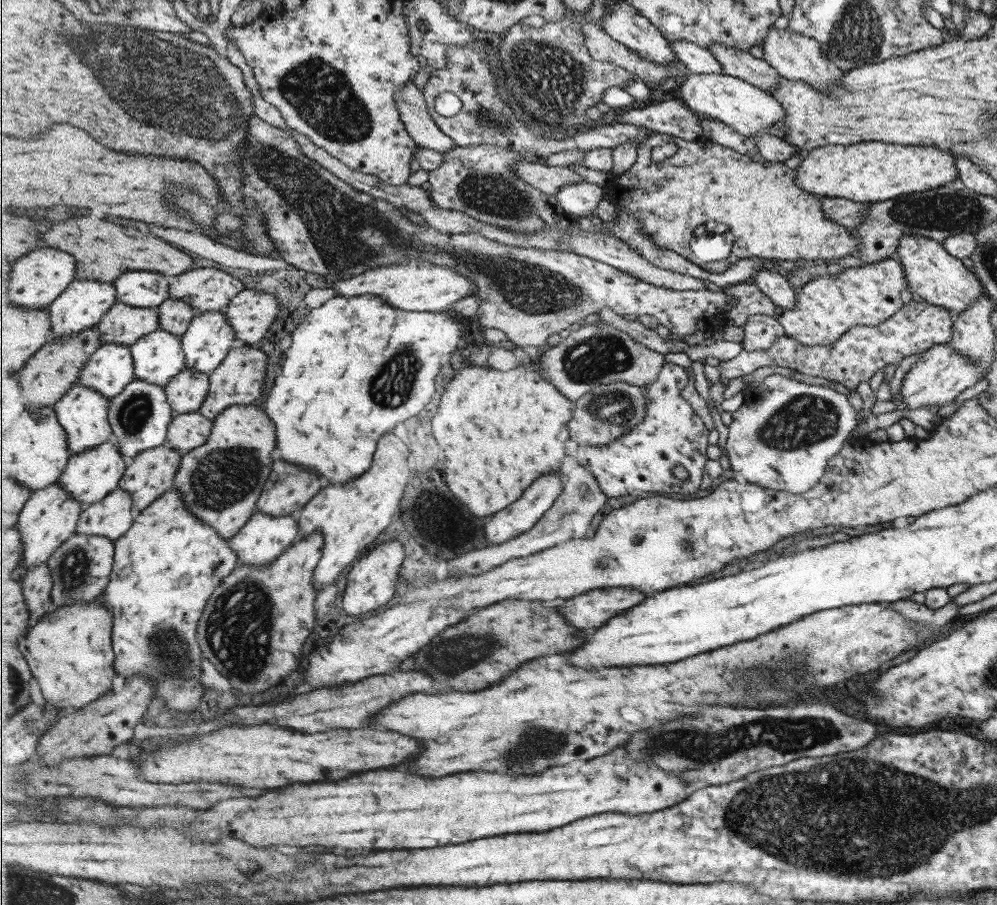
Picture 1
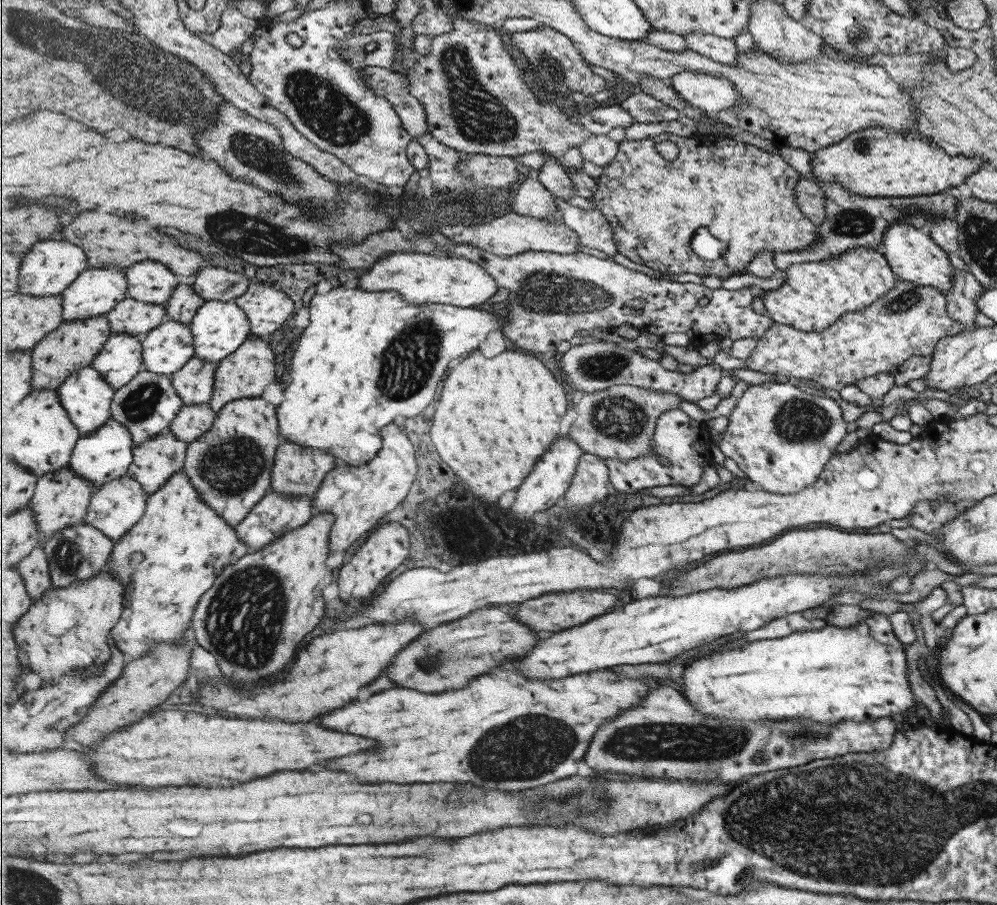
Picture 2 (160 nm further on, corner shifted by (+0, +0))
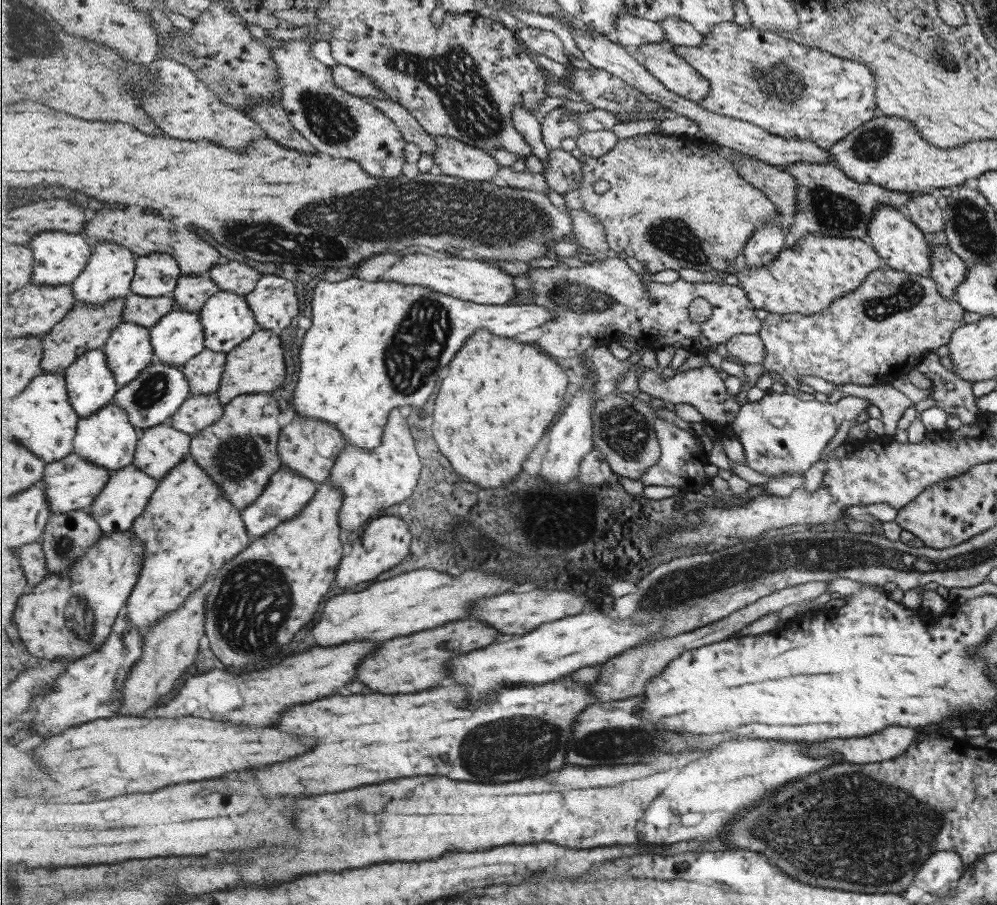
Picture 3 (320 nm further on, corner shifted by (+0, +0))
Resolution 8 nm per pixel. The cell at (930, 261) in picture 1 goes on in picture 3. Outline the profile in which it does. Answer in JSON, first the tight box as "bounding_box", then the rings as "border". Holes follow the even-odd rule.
{"bounding_box":[866,205,930,275],"border":[[[879,205],[874,208],[866,228],[868,243],[879,256],[882,265],[893,270],[919,275],[930,269],[930,245],[928,235],[920,231],[914,223],[903,217],[895,207]]]}

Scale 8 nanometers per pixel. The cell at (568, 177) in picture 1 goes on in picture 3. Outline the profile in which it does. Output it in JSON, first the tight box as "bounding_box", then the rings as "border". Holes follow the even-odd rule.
{"bounding_box":[434,136,500,182],"border":[[[452,136],[434,137],[437,148],[434,154],[436,171],[473,182],[493,182],[500,179],[497,160],[482,148],[471,146]]]}

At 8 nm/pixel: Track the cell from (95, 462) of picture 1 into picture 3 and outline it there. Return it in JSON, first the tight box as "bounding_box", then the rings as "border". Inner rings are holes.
{"bounding_box":[74,402,140,472],"border":[[[111,402],[97,414],[80,420],[74,440],[74,453],[79,454],[79,458],[115,472],[134,463],[140,437],[140,430],[131,424],[129,414],[121,406]]]}

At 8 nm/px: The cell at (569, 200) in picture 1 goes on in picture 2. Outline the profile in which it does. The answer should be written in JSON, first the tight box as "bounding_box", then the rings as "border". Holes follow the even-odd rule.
{"bounding_box":[540,154,576,200],"border":[[[551,154],[546,158],[540,169],[540,182],[555,196],[563,200],[569,200],[569,198],[573,198],[573,195],[576,195],[574,194],[574,185],[569,172]]]}

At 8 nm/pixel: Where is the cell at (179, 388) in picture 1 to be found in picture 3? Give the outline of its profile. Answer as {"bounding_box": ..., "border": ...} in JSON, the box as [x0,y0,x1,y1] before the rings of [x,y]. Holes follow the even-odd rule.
{"bounding_box":[181,349,228,396],"border":[[[205,349],[181,366],[187,375],[193,396],[207,396],[220,390],[228,361],[228,353]]]}

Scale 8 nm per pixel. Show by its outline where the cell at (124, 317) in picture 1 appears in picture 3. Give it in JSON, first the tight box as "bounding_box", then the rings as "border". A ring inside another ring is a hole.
{"bounding_box":[124,293,176,328],"border":[[[132,293],[126,297],[124,322],[139,323],[141,326],[153,328],[166,314],[176,308],[173,295],[162,297],[144,297]]]}

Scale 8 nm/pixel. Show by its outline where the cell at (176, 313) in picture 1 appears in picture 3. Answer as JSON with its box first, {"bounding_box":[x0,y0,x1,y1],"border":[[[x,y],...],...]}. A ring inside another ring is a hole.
{"bounding_box":[173,275,220,313],"border":[[[182,275],[173,292],[176,308],[197,313],[206,302],[220,291],[220,286],[209,275]]]}

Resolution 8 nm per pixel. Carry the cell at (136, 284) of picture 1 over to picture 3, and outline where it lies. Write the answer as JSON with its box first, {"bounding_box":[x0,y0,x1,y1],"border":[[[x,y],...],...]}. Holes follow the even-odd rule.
{"bounding_box":[132,254,182,297],"border":[[[172,254],[139,256],[132,292],[144,297],[171,296],[182,275],[180,264]]]}

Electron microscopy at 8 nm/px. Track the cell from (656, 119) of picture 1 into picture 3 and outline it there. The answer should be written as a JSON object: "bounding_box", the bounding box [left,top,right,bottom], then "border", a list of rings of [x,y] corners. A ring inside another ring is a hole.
{"bounding_box":[542,107,581,149],"border":[[[559,107],[542,118],[542,133],[547,148],[561,149],[562,142],[567,138],[575,140],[581,134],[581,128],[577,119],[567,117],[567,113],[563,113]]]}

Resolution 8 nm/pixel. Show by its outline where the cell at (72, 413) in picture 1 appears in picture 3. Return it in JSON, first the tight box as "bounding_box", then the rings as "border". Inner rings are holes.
{"bounding_box":[65,348,121,419],"border":[[[103,348],[85,351],[65,372],[67,390],[70,390],[70,402],[80,419],[89,418],[114,402],[121,386],[115,380],[114,372],[108,365]]]}

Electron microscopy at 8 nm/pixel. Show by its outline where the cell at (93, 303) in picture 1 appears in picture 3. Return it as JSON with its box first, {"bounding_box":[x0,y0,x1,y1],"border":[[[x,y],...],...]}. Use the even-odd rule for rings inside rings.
{"bounding_box":[72,242,137,305],"border":[[[99,242],[92,248],[90,261],[81,276],[72,284],[77,303],[102,305],[110,300],[127,297],[132,292],[132,281],[137,273],[137,256],[126,246]]]}

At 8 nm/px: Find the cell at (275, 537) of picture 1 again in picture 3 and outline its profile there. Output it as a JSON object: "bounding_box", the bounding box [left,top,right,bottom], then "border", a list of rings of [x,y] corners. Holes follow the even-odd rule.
{"bounding_box":[242,465,320,538],"border":[[[282,465],[276,473],[273,473],[266,489],[261,493],[258,500],[242,510],[246,529],[250,534],[257,536],[257,538],[265,536],[282,525],[283,522],[291,521],[297,517],[315,498],[319,489],[320,485],[314,480],[301,476],[289,467]]]}

